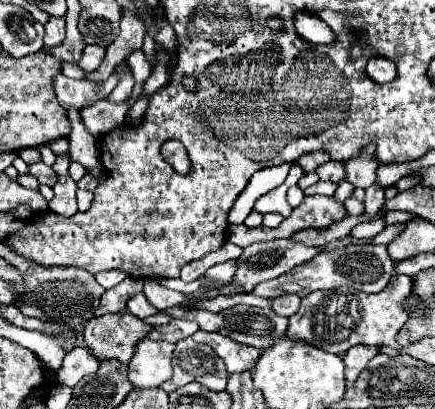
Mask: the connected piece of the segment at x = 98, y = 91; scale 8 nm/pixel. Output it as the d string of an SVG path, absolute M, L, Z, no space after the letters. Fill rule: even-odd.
M57 74L53 78L57 100L61 104L69 104L69 106L77 106L77 108L85 108L85 106L95 104L97 100L103 100L117 86L117 82L118 77L115 74L109 76L108 80L102 83L74 80L63 74Z

